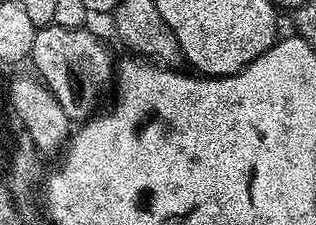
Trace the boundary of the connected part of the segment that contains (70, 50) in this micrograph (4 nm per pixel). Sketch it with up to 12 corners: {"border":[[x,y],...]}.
{"border":[[89,28],[37,30],[33,72],[71,122],[99,108],[116,61]]}

